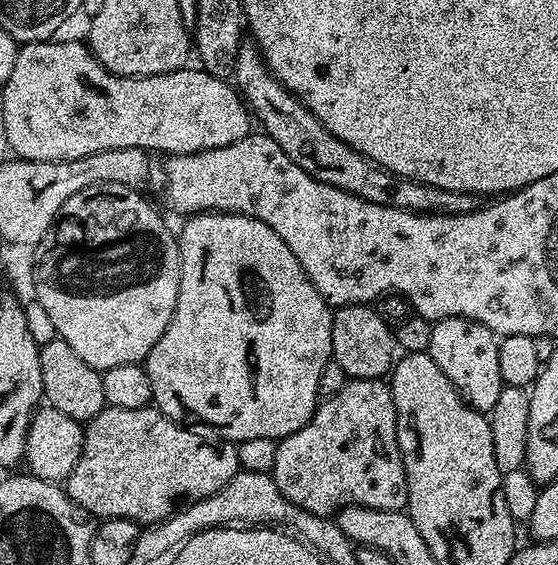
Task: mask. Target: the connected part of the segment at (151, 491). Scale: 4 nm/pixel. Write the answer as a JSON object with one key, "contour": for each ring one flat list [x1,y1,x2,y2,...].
{"contour":[[107,405,92,421,86,422,81,459,77,459,77,467,67,476,65,488,73,503,92,518,120,517,140,527,150,527,167,520,180,503,200,501,221,491,240,472,236,446,234,441,206,437,186,424,171,421,154,407,130,409]]}

